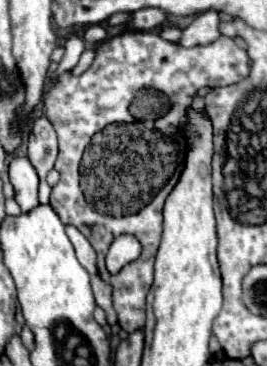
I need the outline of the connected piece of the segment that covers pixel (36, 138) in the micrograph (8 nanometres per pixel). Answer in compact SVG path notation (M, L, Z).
M37 117L31 125L29 133L29 161L37 169L39 177L45 179L45 175L53 169L57 161L57 133L47 117Z

